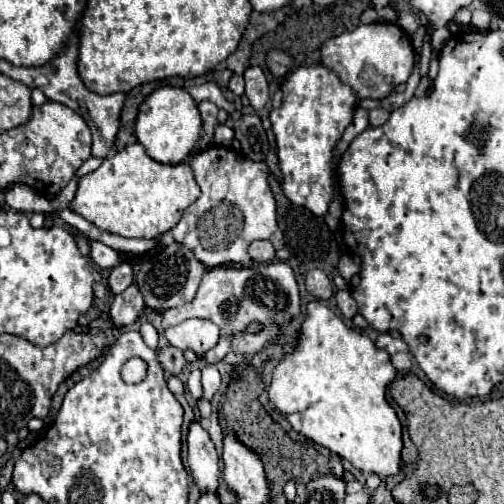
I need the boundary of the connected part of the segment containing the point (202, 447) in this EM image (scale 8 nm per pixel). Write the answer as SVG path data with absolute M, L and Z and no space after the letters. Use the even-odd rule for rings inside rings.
M192 420L188 428L188 466L200 492L218 488L218 454L198 420Z

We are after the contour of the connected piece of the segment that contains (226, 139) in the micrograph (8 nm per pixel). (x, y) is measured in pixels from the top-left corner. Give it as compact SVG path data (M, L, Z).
M220 124L220 126L214 130L214 144L216 144L216 146L228 146L232 138L234 138L234 130L232 130L230 126Z

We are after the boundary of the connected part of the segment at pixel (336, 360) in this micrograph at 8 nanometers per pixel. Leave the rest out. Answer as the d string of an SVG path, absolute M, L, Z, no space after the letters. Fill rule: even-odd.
M318 300L308 302L308 314L298 330L298 342L292 354L284 354L272 374L272 384L268 386L268 396L274 408L288 418L290 426L314 440L316 444L328 448L330 452L348 460L354 468L368 474L374 472L380 478L398 474L400 450L402 450L402 426L396 412L386 402L386 386L396 378L396 370L390 364L386 350L376 348L376 344L358 328L348 328L338 314L320 304Z

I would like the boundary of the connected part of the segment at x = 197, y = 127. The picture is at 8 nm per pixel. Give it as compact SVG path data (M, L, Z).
M158 86L146 100L140 104L140 114L134 124L134 134L138 142L146 148L146 154L162 164L180 164L194 150L202 130L202 120L198 106L192 96L174 86Z

